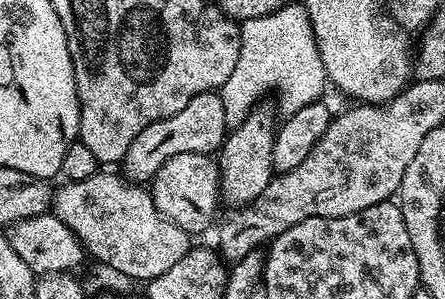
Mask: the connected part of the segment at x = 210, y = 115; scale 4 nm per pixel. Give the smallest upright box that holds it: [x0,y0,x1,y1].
[124,92,227,183]

